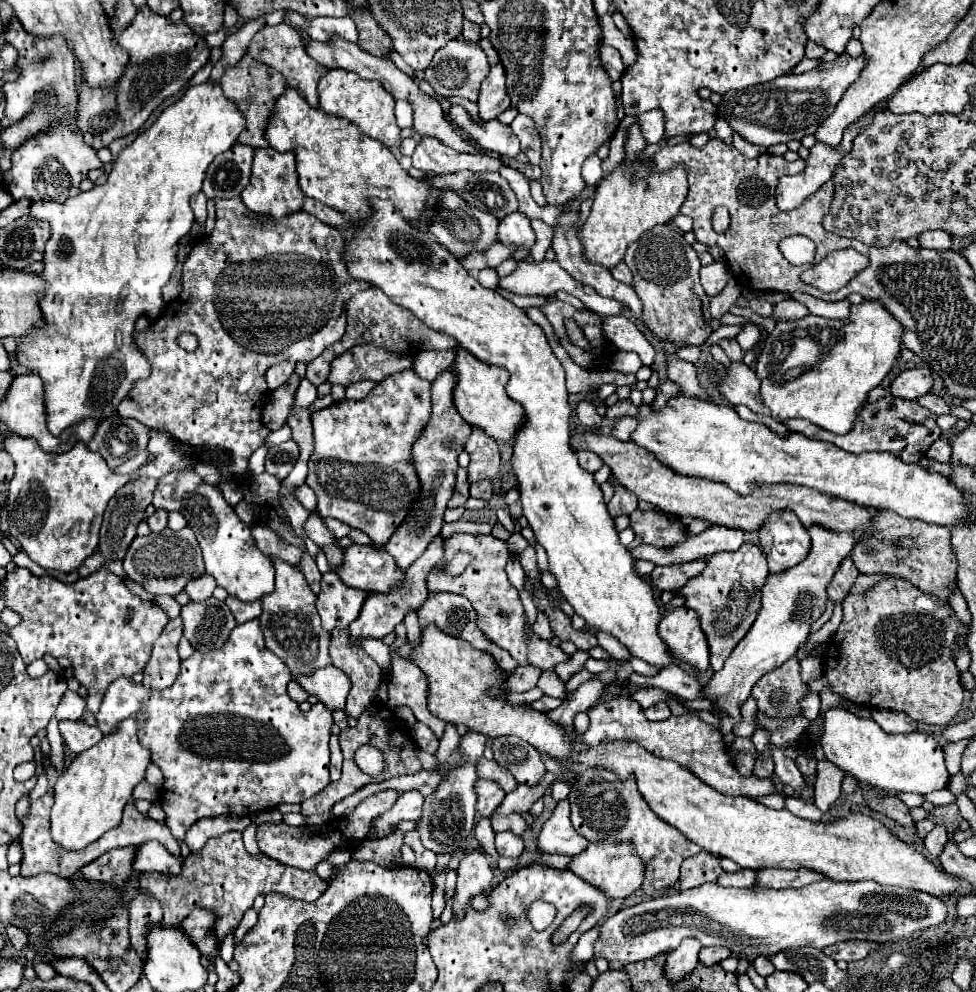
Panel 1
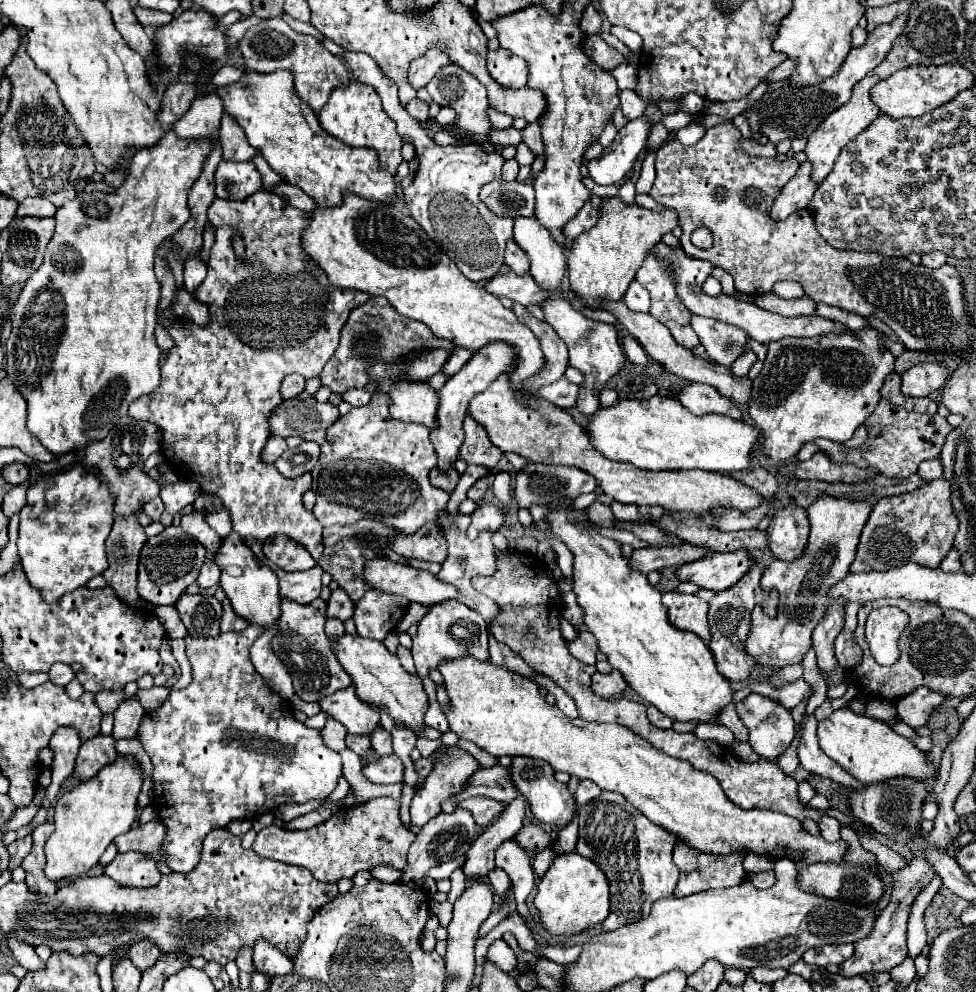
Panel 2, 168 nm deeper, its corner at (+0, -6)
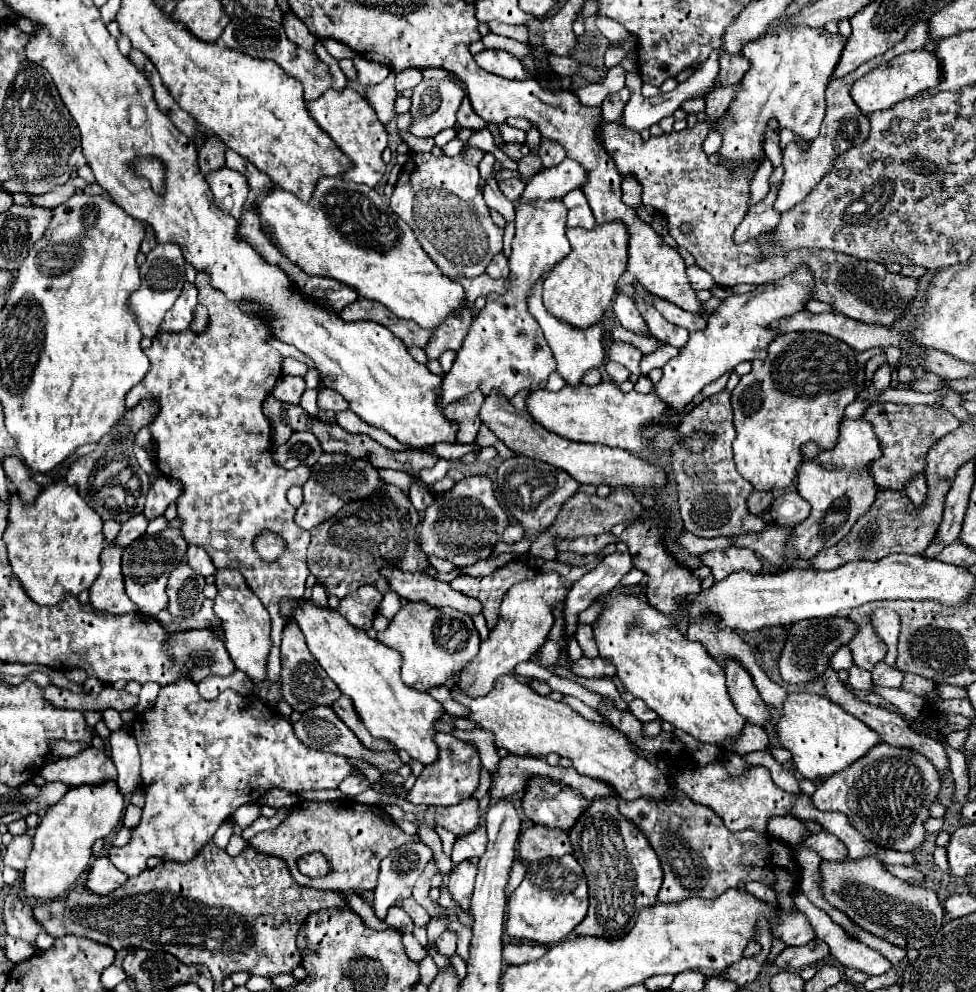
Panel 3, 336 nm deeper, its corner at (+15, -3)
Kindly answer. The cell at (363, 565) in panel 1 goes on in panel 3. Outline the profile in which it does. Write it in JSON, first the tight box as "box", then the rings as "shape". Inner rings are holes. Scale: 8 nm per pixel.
{"box":[382,569,480,615],"shape":[[[382,569],[392,589],[408,601],[424,601],[432,607],[454,607],[466,615],[480,615],[480,601],[454,591],[448,583],[438,581],[426,573],[404,573],[400,569]]]}

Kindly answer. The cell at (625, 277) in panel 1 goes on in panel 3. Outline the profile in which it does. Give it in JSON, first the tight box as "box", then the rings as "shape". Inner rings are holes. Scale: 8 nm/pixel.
{"box":[612,295,650,337],"shape":[[[616,295],[614,303],[612,303],[612,311],[618,317],[618,321],[622,323],[622,327],[626,327],[628,331],[632,331],[636,335],[644,335],[644,337],[646,337],[646,333],[650,333],[644,317],[640,315],[640,311],[632,303],[632,299],[628,299],[624,295]]]}

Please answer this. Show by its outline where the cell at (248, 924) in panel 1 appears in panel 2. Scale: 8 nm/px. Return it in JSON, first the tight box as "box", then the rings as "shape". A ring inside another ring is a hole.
{"box":[235,946,253,974],"shape":[[[241,946],[239,948],[239,952],[237,952],[237,958],[235,958],[235,964],[239,966],[239,970],[243,970],[243,972],[247,972],[247,974],[251,974],[253,972],[253,968],[251,968],[251,954],[253,954],[253,948],[251,946]]]}

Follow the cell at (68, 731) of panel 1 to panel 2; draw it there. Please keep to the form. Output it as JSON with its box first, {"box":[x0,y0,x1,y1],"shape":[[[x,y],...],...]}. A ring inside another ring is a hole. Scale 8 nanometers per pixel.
{"box":[73,736,115,780],"shape":[[[95,736],[95,740],[85,740],[79,748],[77,764],[73,778],[89,780],[93,778],[105,764],[115,760],[115,740],[111,736]]]}

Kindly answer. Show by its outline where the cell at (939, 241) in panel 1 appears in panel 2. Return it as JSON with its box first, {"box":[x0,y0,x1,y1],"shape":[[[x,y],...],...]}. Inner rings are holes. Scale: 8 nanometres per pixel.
{"box":[921,252,947,268],"shape":[[[925,252],[921,256],[921,264],[925,264],[927,268],[939,268],[947,262],[947,254],[945,252]]]}

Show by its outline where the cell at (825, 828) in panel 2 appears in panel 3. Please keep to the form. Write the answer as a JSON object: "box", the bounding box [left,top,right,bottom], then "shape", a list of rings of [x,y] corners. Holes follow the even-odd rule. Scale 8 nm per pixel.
{"box":[802,831,848,861],"shape":[[[828,831],[810,835],[808,839],[802,841],[802,845],[818,851],[824,861],[844,861],[844,859],[848,859],[846,845],[840,843],[840,839],[834,837],[834,835],[830,835]]]}

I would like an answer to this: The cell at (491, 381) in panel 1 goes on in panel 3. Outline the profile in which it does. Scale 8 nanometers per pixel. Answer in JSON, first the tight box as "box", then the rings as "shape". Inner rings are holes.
{"box":[480,393,666,487],"shape":[[[490,393],[480,409],[480,419],[484,425],[488,425],[494,435],[506,443],[512,451],[526,455],[530,459],[540,459],[544,463],[550,463],[568,475],[572,475],[580,483],[590,485],[634,485],[634,487],[662,487],[666,483],[666,473],[662,467],[650,465],[644,459],[638,459],[622,449],[608,449],[606,445],[580,445],[576,441],[568,441],[564,437],[556,437],[556,433],[546,431],[542,425],[538,425],[528,411],[518,411],[510,405],[508,399],[500,397],[498,393]]]}

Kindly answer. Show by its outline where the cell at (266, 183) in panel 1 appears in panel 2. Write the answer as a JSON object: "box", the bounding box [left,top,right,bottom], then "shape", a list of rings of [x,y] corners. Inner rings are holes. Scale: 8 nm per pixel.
{"box":[253,154,283,190],"shape":[[[257,154],[255,158],[253,158],[253,164],[257,166],[257,170],[259,170],[259,174],[261,174],[261,178],[263,178],[263,190],[275,190],[277,186],[279,186],[279,182],[283,182],[283,178],[267,164],[267,160],[263,160],[263,156],[261,154]]]}

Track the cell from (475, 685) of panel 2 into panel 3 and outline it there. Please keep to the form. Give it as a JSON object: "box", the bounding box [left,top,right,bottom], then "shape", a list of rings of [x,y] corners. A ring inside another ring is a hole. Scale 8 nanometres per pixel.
{"box":[450,675,668,801],"shape":[[[514,675],[496,679],[496,685],[488,697],[468,697],[456,685],[450,689],[452,697],[472,711],[468,719],[478,723],[480,729],[492,731],[496,737],[496,747],[504,747],[512,755],[546,757],[548,753],[558,753],[560,757],[572,759],[578,773],[610,783],[616,793],[628,801],[638,797],[668,797],[668,779],[654,763],[638,757],[632,751],[630,739],[624,733],[612,729],[610,725],[584,719],[562,701],[534,693],[528,683]]]}

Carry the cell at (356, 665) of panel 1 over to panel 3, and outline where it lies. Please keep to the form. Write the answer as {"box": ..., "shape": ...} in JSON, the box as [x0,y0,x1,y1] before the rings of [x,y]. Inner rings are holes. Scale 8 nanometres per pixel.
{"box":[312,581,328,607],"shape":[[[316,581],[316,585],[312,587],[312,601],[318,607],[326,607],[328,605],[328,593],[324,591],[324,585],[320,585],[320,581]]]}

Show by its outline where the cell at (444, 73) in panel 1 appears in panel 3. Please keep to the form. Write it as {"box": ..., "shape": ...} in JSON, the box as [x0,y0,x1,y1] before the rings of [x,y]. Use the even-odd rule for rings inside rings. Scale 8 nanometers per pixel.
{"box":[408,79,464,137],"shape":[[[424,79],[412,93],[412,123],[408,133],[414,137],[436,137],[442,129],[454,127],[462,97],[464,91],[450,79]]]}

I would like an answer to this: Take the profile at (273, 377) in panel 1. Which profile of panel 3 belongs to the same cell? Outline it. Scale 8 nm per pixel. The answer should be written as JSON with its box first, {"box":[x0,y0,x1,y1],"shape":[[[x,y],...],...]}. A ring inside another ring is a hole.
{"box":[272,375,306,405],"shape":[[[282,375],[280,381],[276,381],[276,387],[272,391],[272,395],[288,405],[298,405],[302,393],[306,391],[306,383],[302,377],[286,377]]]}

